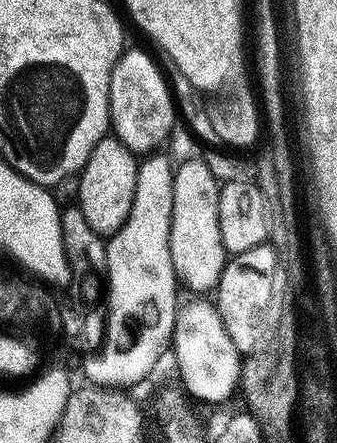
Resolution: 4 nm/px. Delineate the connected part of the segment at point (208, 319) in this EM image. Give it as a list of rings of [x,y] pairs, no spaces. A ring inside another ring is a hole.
[[[193,299],[189,306],[182,308],[173,327],[171,352],[175,358],[175,369],[181,373],[184,392],[190,398],[198,397],[201,401],[210,401],[217,405],[225,401],[241,384],[242,354],[231,343],[216,308],[205,299]]]

